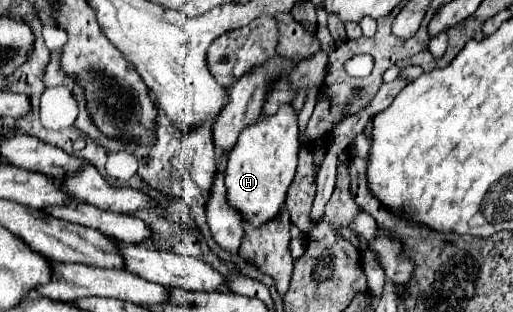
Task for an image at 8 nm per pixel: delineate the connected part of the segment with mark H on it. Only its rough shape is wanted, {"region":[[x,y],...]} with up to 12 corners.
{"region":[[291,105],[247,127],[223,175],[253,227],[275,219],[295,177]]}

